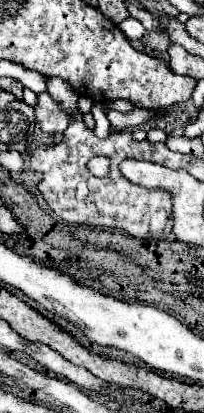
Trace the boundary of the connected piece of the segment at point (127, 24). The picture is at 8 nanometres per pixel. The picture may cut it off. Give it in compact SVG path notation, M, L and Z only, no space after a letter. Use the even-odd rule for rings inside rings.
M127 17L125 21L121 21L121 23L119 23L119 29L121 29L123 33L127 33L129 39L141 39L143 33L145 33L145 27L141 25L141 21L137 21L137 19L133 19L133 17Z

